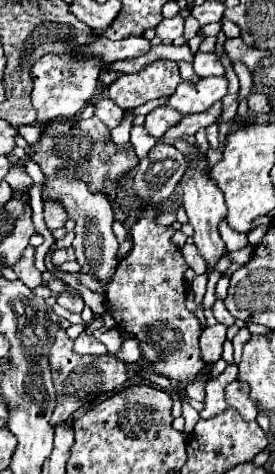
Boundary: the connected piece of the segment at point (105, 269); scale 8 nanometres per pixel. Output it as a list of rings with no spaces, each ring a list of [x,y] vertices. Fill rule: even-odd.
[[[58,176],[50,182],[46,182],[44,198],[60,200],[64,204],[66,212],[70,214],[70,218],[76,220],[76,228],[74,228],[76,238],[74,238],[72,246],[76,250],[76,262],[80,264],[80,272],[82,274],[94,274],[102,286],[108,286],[112,282],[112,276],[114,276],[116,266],[118,266],[118,258],[116,258],[118,240],[112,232],[114,212],[112,212],[110,202],[106,200],[106,196],[102,196],[100,192],[90,194],[82,180]]]

